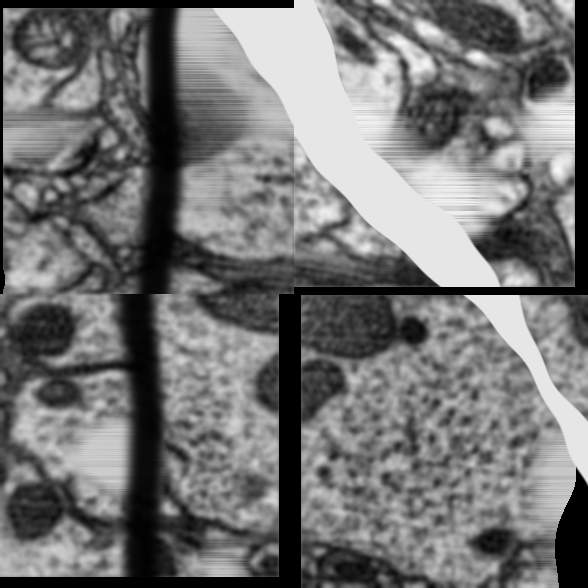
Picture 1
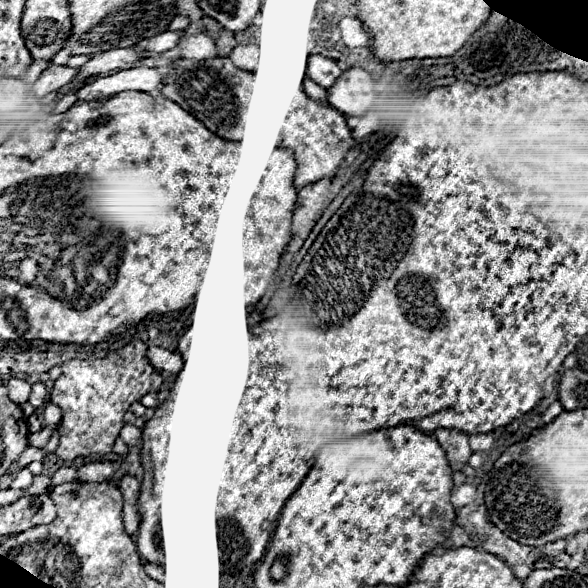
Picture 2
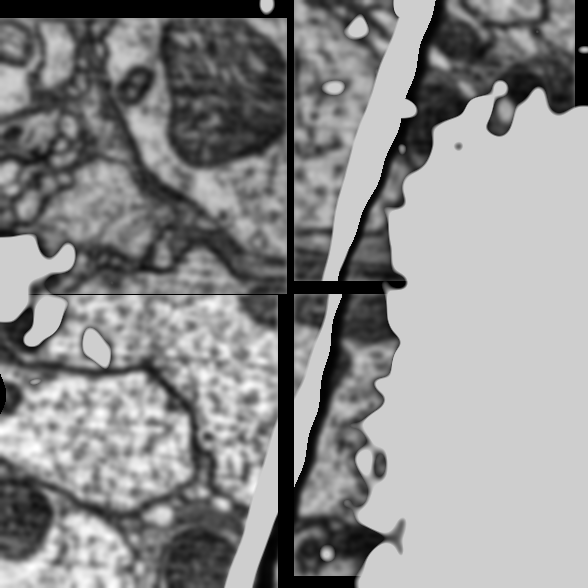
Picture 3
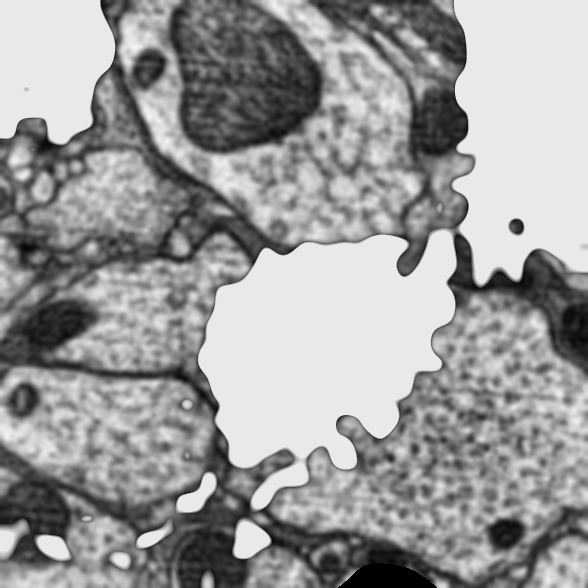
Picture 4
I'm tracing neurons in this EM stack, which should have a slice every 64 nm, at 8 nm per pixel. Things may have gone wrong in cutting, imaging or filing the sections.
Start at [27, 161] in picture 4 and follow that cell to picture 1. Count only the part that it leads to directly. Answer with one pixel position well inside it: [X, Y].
[24, 194]

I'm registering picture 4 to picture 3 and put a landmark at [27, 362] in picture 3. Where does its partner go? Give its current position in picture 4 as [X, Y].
[48, 363]

